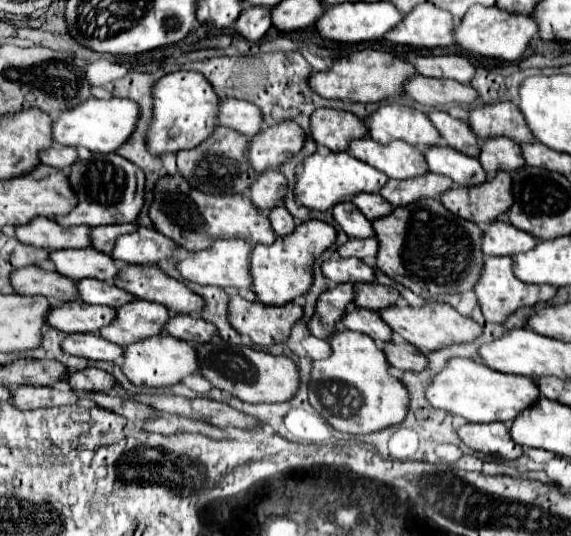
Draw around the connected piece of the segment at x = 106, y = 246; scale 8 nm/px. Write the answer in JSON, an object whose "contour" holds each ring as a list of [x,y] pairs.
{"contour":[[[111,224],[111,226],[97,226],[91,230],[89,238],[91,238],[91,248],[95,248],[97,252],[109,254],[113,250],[113,244],[117,240],[117,236],[125,234],[125,232],[133,232],[133,228],[137,228],[137,224]]]}

